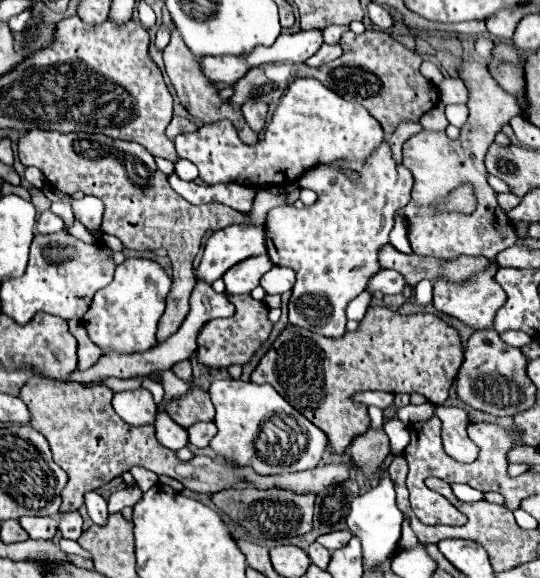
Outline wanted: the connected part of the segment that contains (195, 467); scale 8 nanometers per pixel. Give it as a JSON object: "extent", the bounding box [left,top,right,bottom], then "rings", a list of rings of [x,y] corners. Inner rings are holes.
{"extent":[18,376,388,512],"rings":[[[32,376],[26,380],[18,394],[30,412],[30,426],[48,440],[54,462],[66,470],[68,484],[62,492],[62,508],[60,512],[72,512],[78,510],[84,504],[84,494],[90,490],[96,490],[116,476],[122,476],[134,466],[142,466],[154,474],[166,474],[170,478],[176,478],[184,484],[184,488],[192,492],[204,492],[214,494],[218,490],[226,488],[286,488],[294,492],[320,492],[330,484],[342,484],[350,476],[350,468],[362,470],[362,474],[370,480],[374,478],[386,456],[388,450],[388,436],[384,430],[368,428],[364,434],[352,440],[348,448],[348,462],[342,464],[328,464],[328,466],[316,466],[314,470],[306,472],[294,472],[294,474],[280,474],[280,476],[260,476],[252,468],[232,468],[230,464],[222,462],[220,458],[208,458],[208,456],[196,456],[190,462],[178,460],[176,452],[164,448],[158,444],[154,436],[154,426],[128,426],[112,408],[112,396],[114,392],[108,386],[78,386],[74,382],[58,382],[50,378],[38,378]]]}

